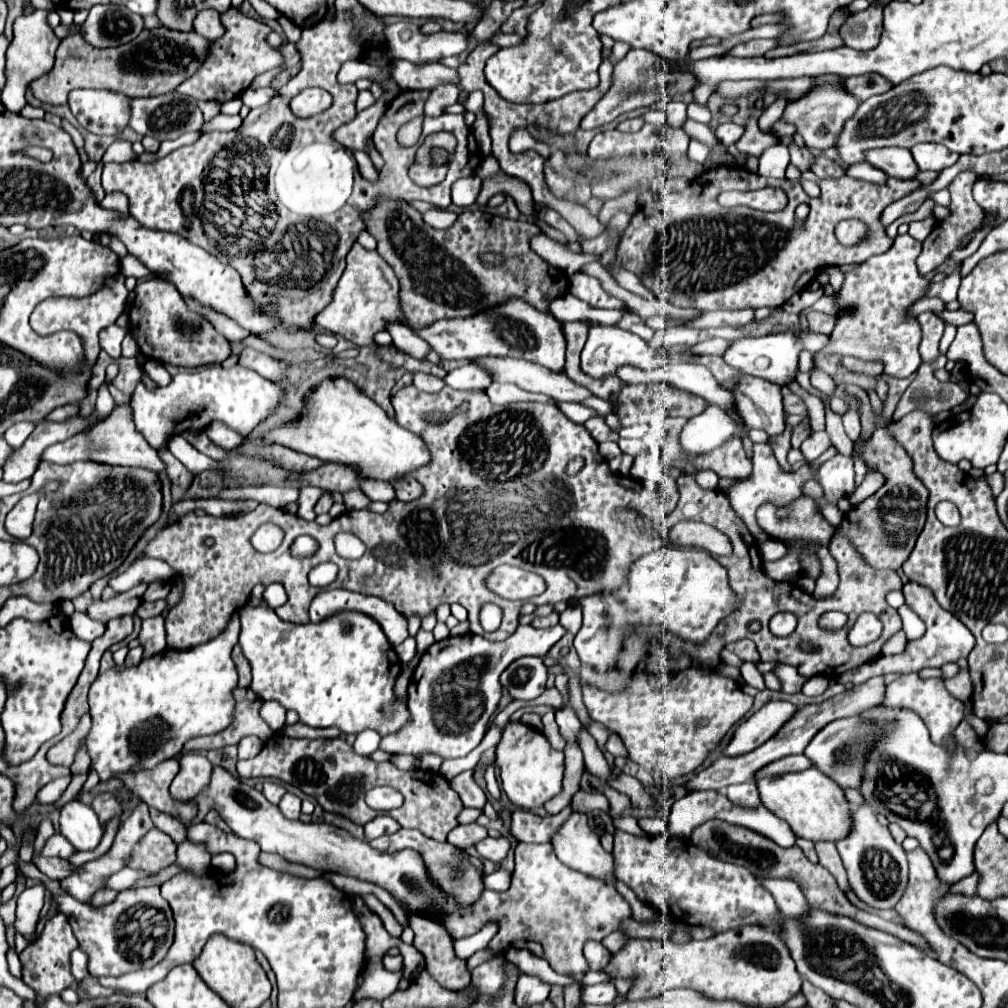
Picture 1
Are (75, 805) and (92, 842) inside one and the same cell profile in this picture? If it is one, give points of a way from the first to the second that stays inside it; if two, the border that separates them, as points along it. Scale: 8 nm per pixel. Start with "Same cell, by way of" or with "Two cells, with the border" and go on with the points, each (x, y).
Same cell, by way of (90, 842)

